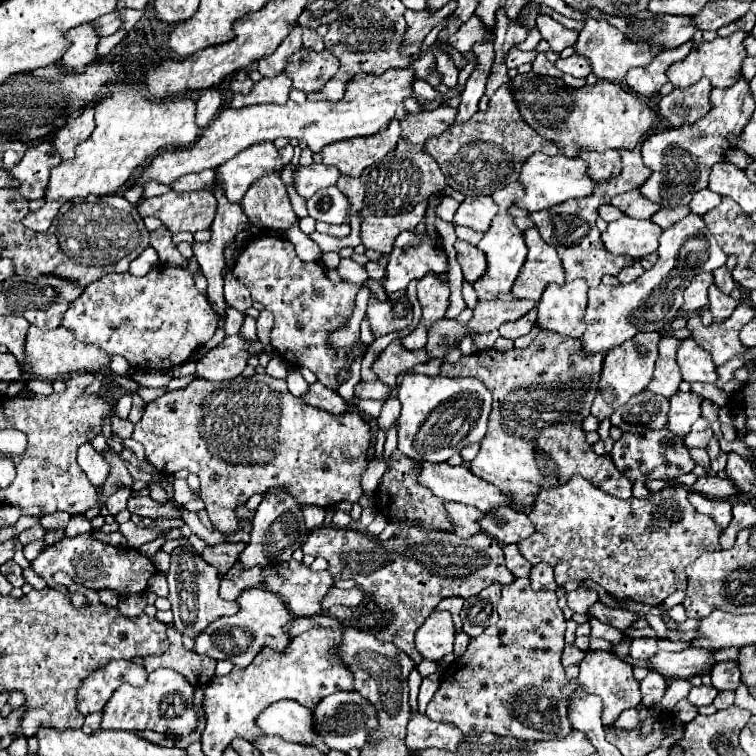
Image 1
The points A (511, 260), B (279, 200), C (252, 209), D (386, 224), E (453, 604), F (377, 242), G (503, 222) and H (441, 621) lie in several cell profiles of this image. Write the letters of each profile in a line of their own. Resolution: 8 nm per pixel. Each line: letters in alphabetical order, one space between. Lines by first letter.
A G
B C
D F
E
H

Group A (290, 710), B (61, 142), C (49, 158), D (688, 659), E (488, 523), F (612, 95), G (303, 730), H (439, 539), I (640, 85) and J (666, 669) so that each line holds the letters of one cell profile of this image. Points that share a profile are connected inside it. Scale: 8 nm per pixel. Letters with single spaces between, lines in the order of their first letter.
A G
B
C
D J
E
F
H
I

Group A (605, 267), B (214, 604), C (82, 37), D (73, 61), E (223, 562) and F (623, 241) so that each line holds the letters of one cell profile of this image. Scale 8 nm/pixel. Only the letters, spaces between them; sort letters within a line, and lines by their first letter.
A
B
C D
E
F

